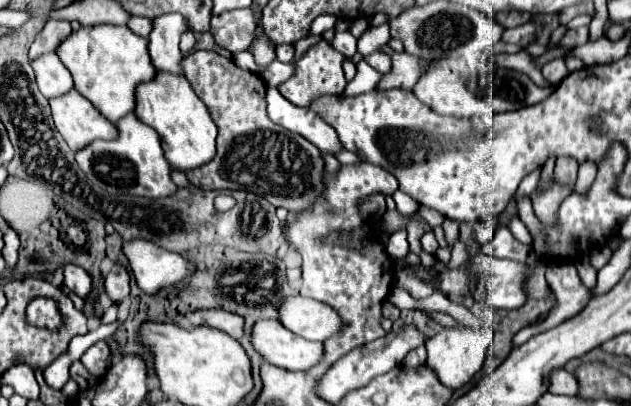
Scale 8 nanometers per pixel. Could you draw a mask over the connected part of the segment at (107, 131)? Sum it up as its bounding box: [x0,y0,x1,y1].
[49,90,117,152]

